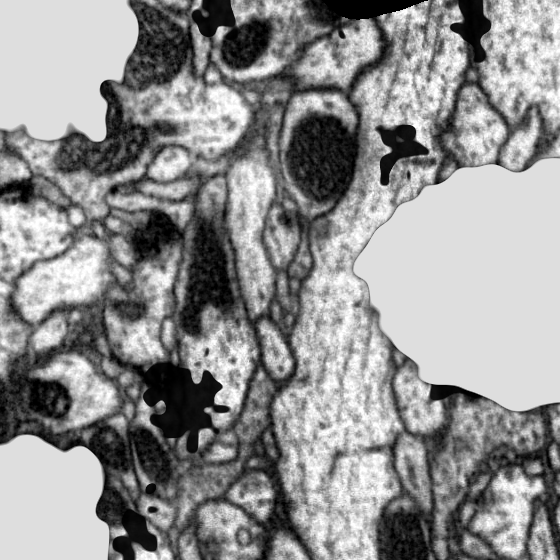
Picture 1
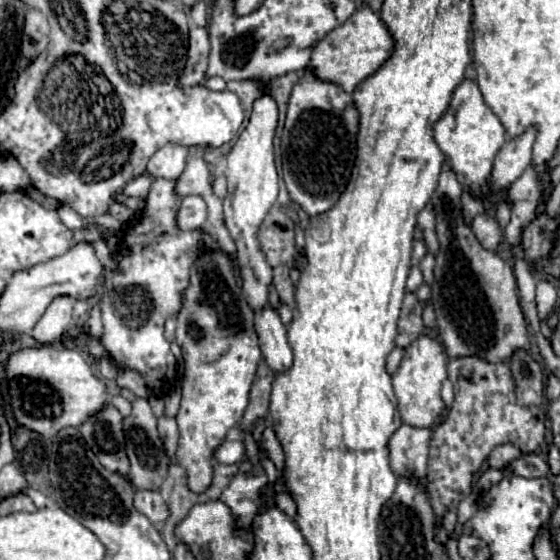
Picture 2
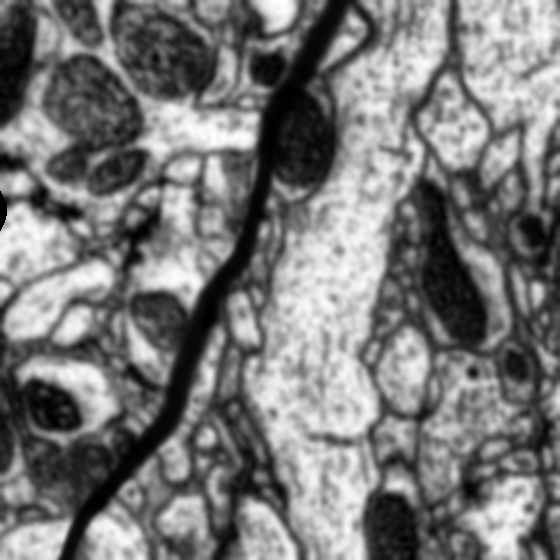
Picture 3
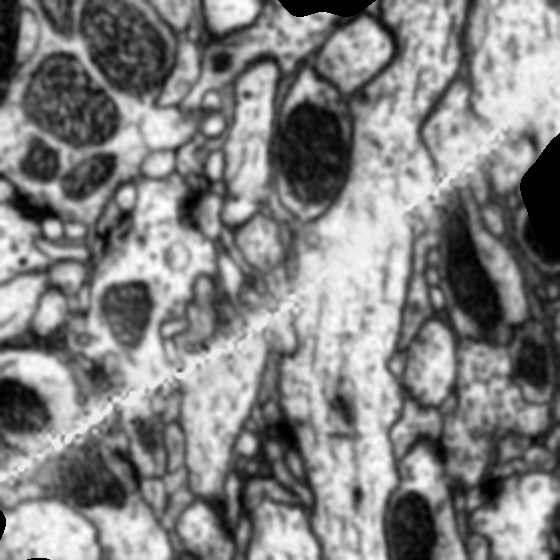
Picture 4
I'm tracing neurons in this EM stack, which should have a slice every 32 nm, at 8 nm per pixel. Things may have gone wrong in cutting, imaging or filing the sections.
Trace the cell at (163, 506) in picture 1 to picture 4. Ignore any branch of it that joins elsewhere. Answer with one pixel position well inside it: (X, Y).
(153, 490)

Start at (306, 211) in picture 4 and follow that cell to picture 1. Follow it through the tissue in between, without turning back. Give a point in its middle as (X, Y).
(318, 137)

